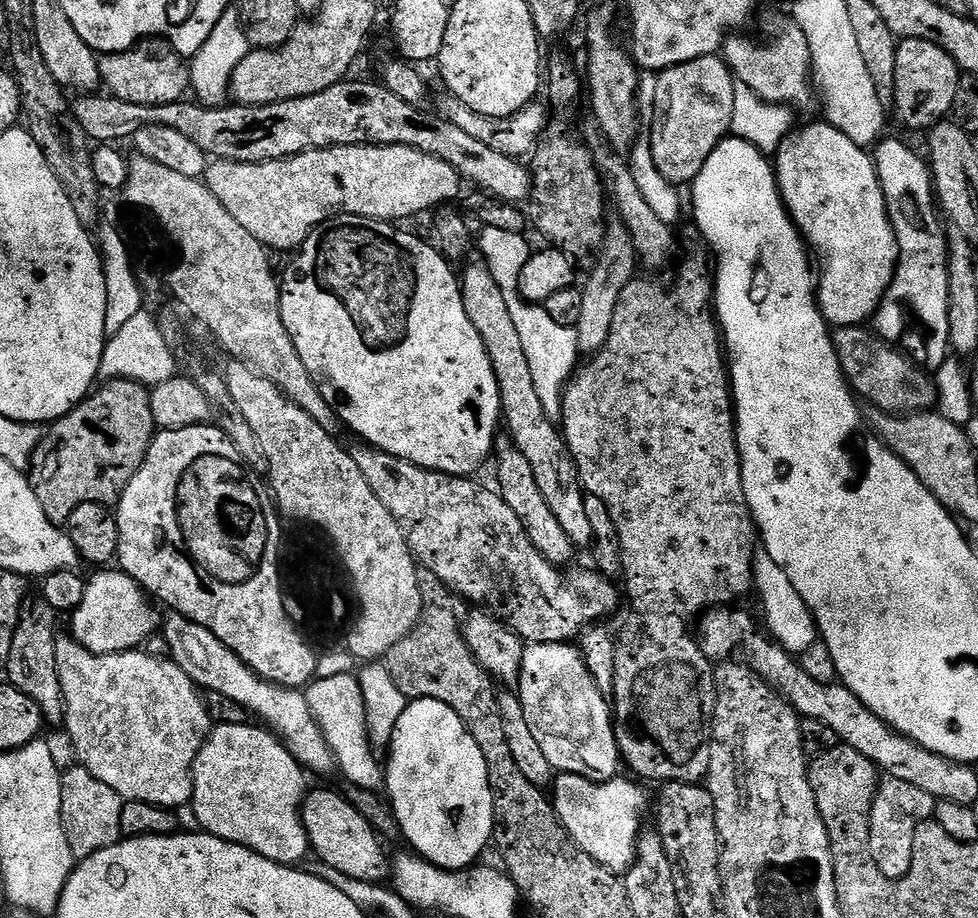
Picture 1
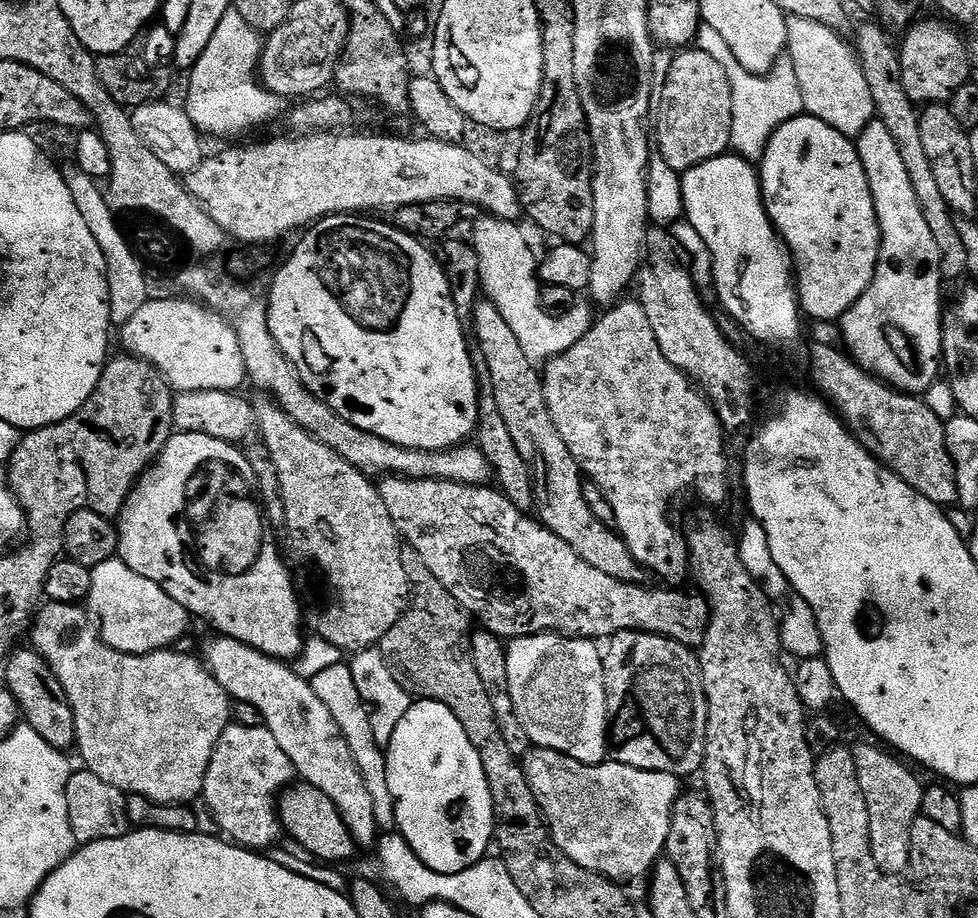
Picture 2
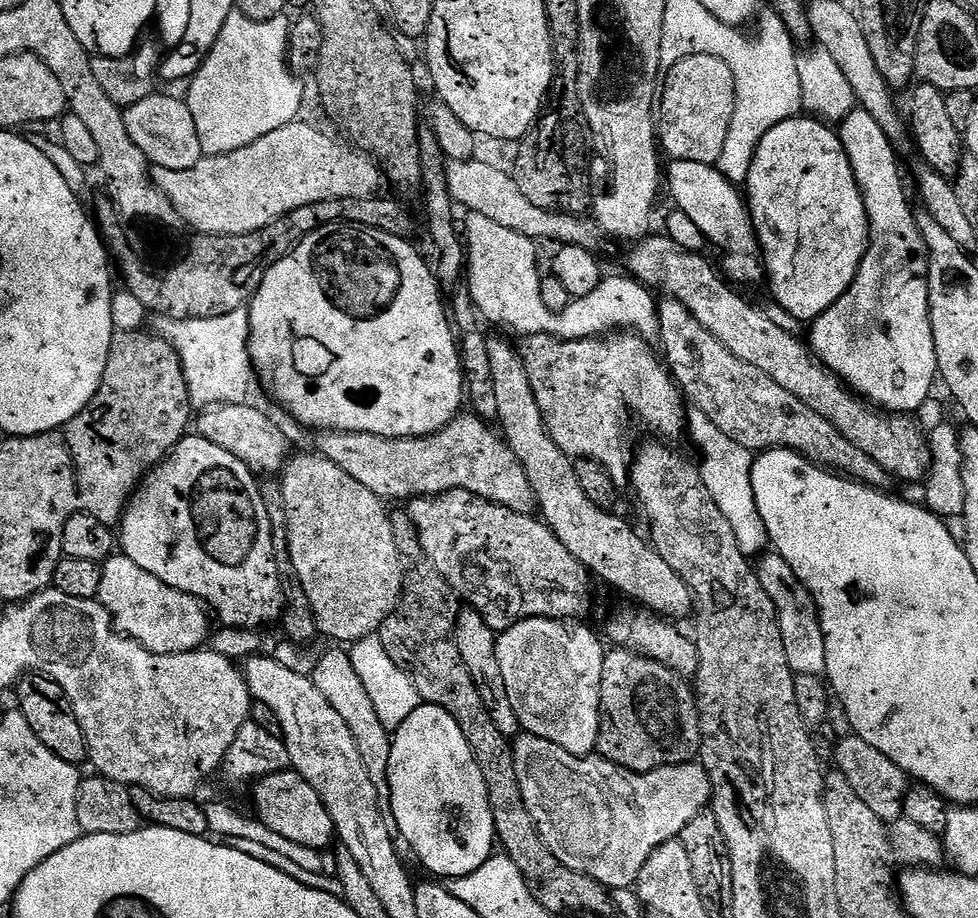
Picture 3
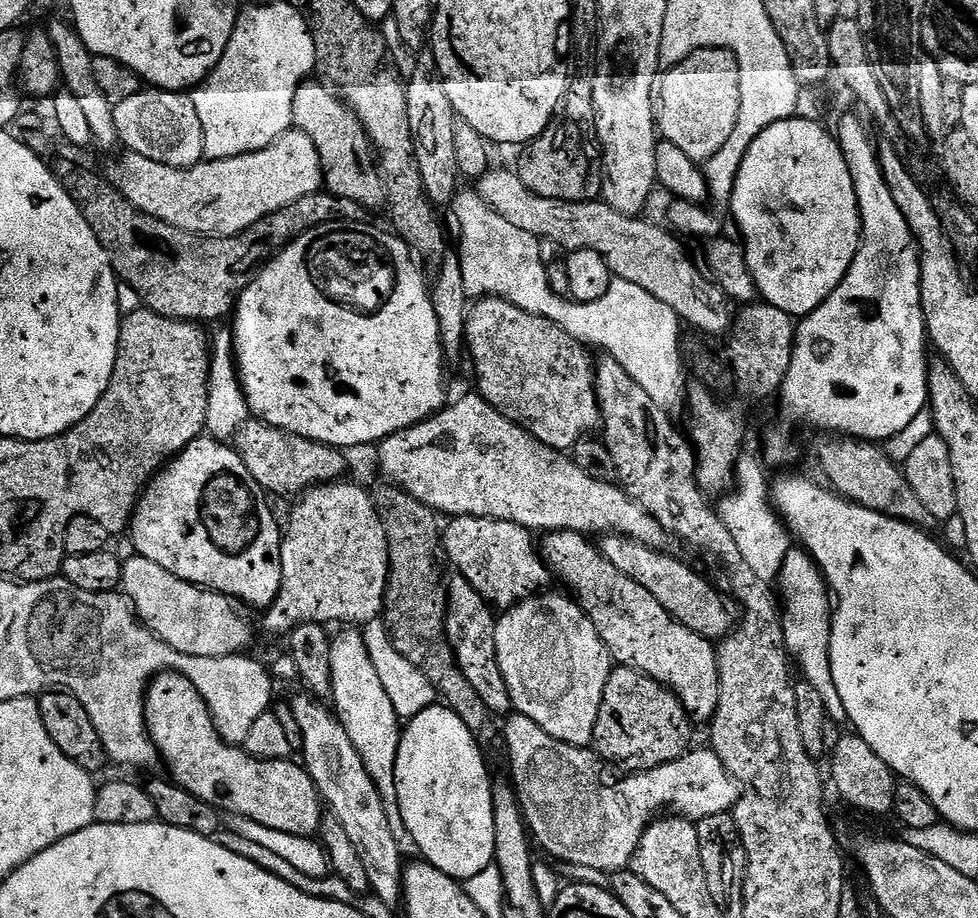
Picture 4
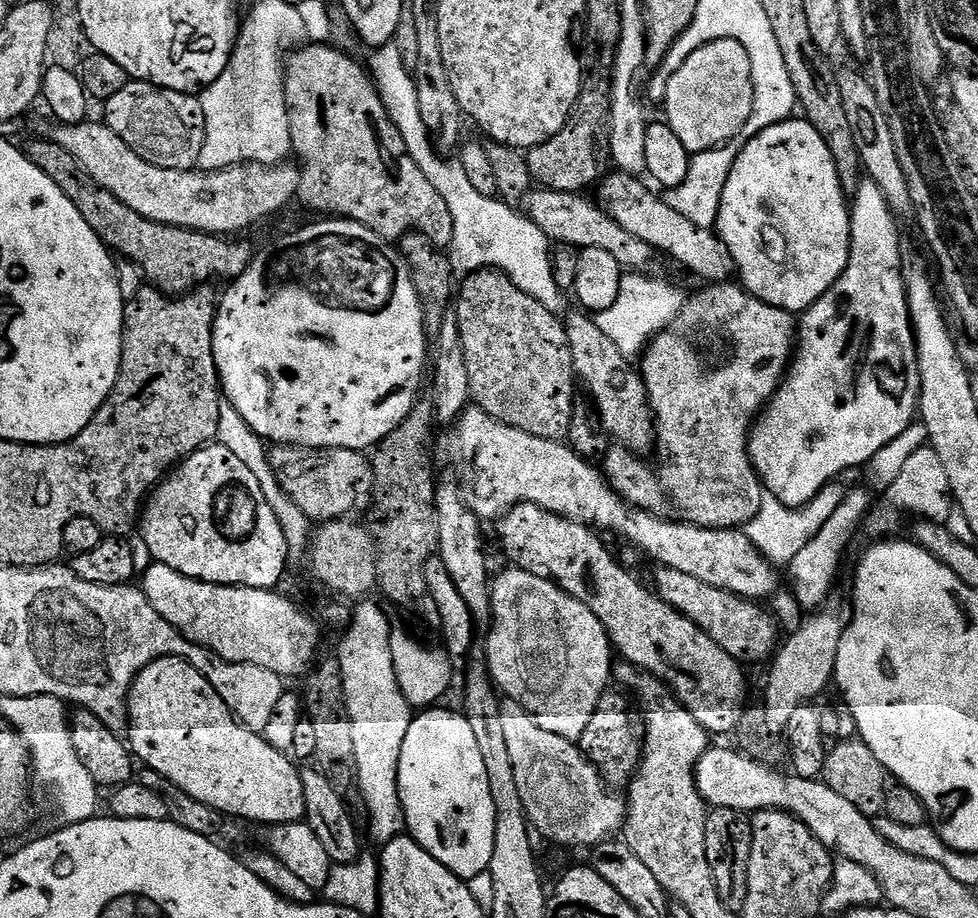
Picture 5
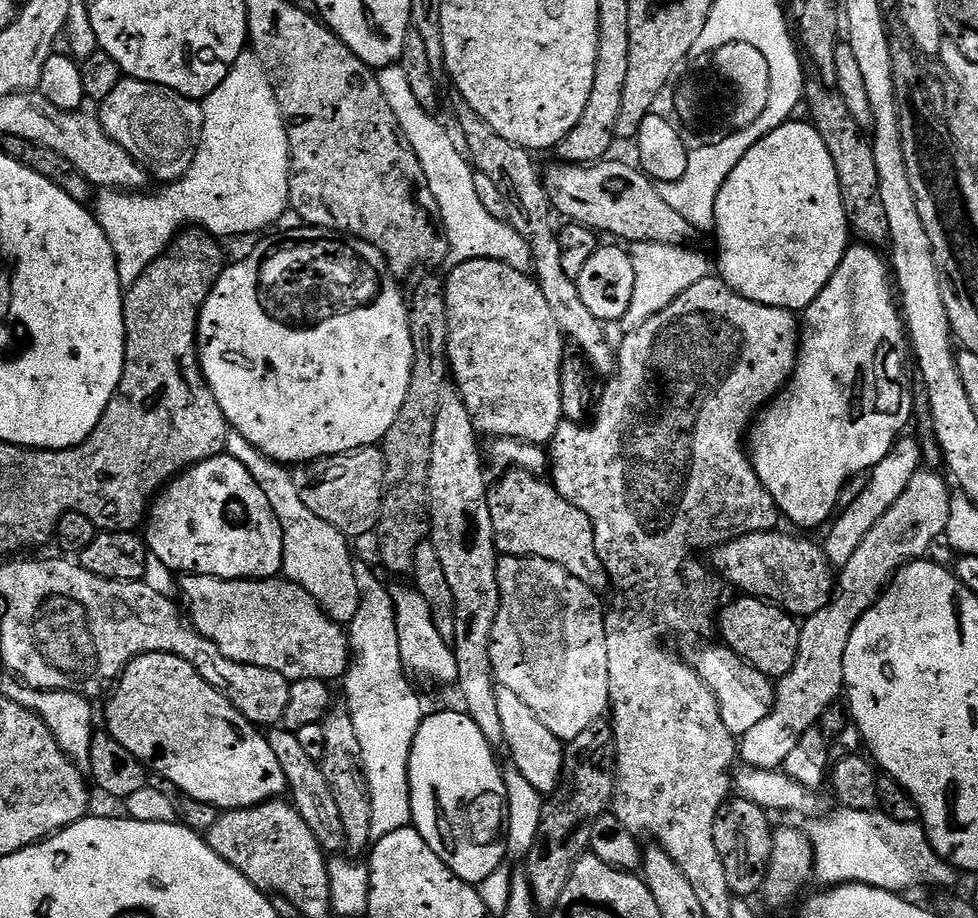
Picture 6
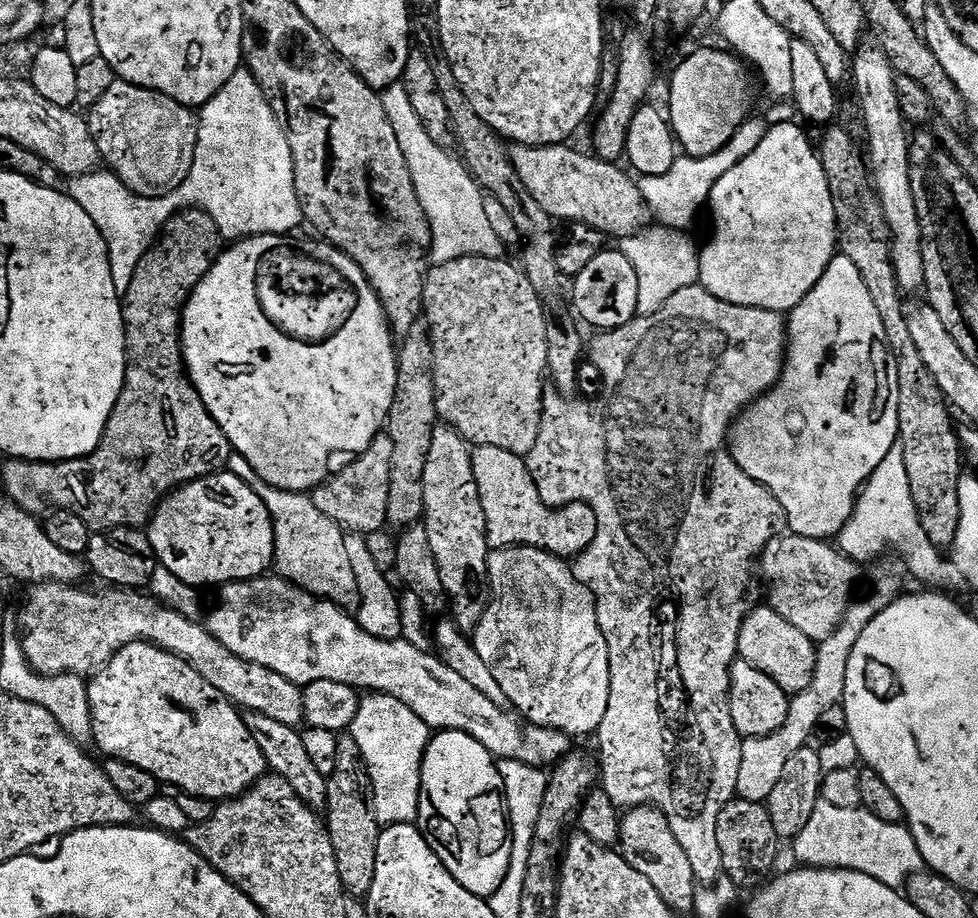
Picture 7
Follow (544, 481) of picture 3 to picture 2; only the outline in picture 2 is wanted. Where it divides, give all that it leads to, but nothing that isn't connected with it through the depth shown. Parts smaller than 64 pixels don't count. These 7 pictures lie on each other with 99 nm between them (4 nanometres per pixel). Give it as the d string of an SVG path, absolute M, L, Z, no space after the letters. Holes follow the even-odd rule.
M481 298L476 301L471 327L476 331L475 347L484 355L490 382L494 386L494 402L498 402L498 411L514 438L514 446L518 446L518 454L526 458L526 466L532 471L536 495L534 512L540 523L558 534L558 538L562 538L562 542L566 542L582 562L590 562L594 570L602 570L602 574L610 574L610 578L623 584L640 584L646 573L630 554L626 542L615 527L598 522L598 518L594 518L594 510L586 506L585 481L578 462L574 462L574 454L570 454L566 442L562 442L562 434L558 434L558 426L554 426L554 418L550 418L541 369L533 360L526 358L522 342L518 342L510 322L502 318L501 311L492 300Z

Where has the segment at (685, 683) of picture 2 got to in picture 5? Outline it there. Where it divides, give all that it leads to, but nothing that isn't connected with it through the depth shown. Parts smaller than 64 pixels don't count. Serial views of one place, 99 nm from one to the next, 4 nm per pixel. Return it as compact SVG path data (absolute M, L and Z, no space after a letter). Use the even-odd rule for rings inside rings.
M605 691L594 710L594 718L586 725L586 730L578 742L584 757L592 761L592 765L600 771L605 784L612 790L624 790L631 784L637 768L640 767L642 755L642 728L638 716L632 713L633 701L623 696L625 693Z

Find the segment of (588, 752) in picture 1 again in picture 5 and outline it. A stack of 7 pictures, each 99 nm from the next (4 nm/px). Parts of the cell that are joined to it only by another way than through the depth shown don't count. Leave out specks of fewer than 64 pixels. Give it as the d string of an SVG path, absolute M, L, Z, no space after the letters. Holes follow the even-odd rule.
M508 566L497 580L495 577L491 581L490 591L492 633L488 636L486 663L493 685L507 699L522 705L526 712L536 717L542 730L579 742L590 718L594 718L594 710L609 687L614 672L614 649L608 639L608 631L585 604L578 602L578 598L563 592L553 580L538 578L523 568Z

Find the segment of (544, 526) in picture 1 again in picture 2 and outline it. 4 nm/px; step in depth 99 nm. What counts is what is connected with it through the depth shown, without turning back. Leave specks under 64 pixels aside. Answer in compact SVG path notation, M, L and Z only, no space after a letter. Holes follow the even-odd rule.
M478 350L473 351L472 364L476 368L476 380L480 384L480 417L476 423L475 443L482 450L482 454L492 467L495 483L506 499L514 502L518 510L531 513L536 506L536 495L532 485L532 471L526 466L526 458L518 454L518 446L514 446L514 438L506 426L502 414L498 411L498 402L494 402L494 386L490 382L488 367L484 355ZM500 483L500 484L499 484Z

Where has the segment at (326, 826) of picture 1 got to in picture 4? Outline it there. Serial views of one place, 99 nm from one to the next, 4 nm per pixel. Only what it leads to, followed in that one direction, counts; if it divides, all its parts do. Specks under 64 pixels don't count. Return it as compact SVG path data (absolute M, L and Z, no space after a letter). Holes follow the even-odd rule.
M177 672L158 674L148 685L148 694L144 697L144 717L148 727L148 738L156 747L159 759L168 767L167 775L184 788L194 798L202 798L211 808L227 814L229 817L241 815L261 826L270 827L285 834L315 837L326 817L326 808L320 798L320 792L314 786L308 771L295 759L260 760L251 756L243 747L227 744L214 726L214 718L194 682Z

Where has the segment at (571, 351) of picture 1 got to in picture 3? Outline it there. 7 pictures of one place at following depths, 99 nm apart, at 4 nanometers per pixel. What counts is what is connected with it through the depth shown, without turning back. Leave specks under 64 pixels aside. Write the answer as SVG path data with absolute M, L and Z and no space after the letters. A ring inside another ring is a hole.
M477 212L471 213L467 218L466 291L471 294L477 313L485 321L509 324L514 331L524 336L544 332L547 336L558 336L561 340L591 340L623 328L634 330L637 336L659 337L657 297L640 281L633 280L627 274L605 275L598 290L583 297L584 308L571 306L556 315L542 304L540 297L542 272L536 269L537 245L522 234L514 234L514 230L506 230L506 226L498 226L498 222Z

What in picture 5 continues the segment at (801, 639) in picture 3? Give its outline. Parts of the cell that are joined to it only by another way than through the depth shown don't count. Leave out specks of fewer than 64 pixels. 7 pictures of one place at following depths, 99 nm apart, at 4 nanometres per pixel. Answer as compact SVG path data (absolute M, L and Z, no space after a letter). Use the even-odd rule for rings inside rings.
M849 491L842 506L834 510L834 515L822 530L810 542L806 542L806 547L798 553L798 558L794 558L790 565L792 571L792 584L796 587L796 600L802 607L808 608L812 604L812 596L819 592L824 592L832 584L832 579L840 572L840 559L844 556L844 551L848 548L848 543L852 540L852 535L856 532L856 527L861 527L862 521L869 515L868 496L864 492Z

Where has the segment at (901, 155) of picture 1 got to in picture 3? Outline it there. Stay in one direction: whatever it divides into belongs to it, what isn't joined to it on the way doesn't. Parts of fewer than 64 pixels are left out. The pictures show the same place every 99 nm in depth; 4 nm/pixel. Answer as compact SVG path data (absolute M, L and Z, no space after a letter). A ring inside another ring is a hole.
M857 106L853 108L852 113L845 120L839 121L838 135L842 146L846 150L846 154L850 158L850 166L854 170L854 178L858 182L860 193L864 199L866 214L868 215L870 243L864 250L864 257L860 263L858 274L854 278L854 282L846 290L846 294L842 294L842 298L838 298L838 302L834 302L834 306L830 306L830 310L823 312L817 320L811 321L810 334L812 330L812 340L810 339L810 347L815 352L816 357L835 376L839 376L857 396L863 396L869 404L893 414L916 414L919 413L922 402L926 402L933 395L932 383L937 383L938 380L936 355L934 354L934 334L932 333L930 318L928 317L928 247L918 230L914 207L912 208L907 194L904 193L904 180L900 177L900 164L896 161L898 153L892 147L892 143L886 138L886 134L882 134L882 126L878 126L878 122L874 122L873 116L866 109Z

